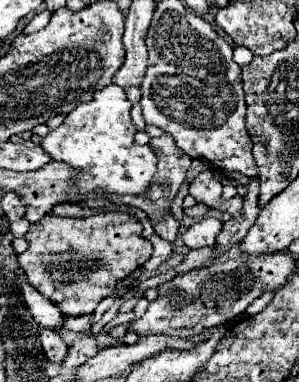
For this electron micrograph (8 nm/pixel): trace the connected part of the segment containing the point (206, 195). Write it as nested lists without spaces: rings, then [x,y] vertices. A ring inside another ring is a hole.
[[[203,171],[199,173],[193,183],[189,185],[189,195],[193,195],[197,201],[219,209],[219,211],[229,211],[231,215],[239,213],[239,205],[243,205],[243,199],[239,195],[235,195],[229,201],[221,199],[221,183],[217,179],[217,175],[213,171]]]

